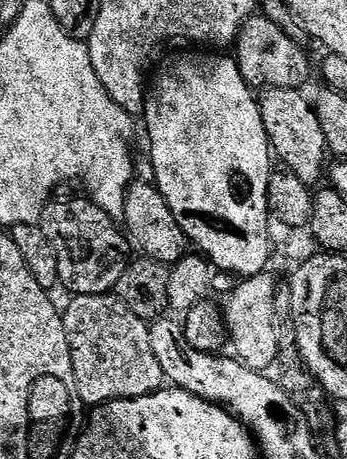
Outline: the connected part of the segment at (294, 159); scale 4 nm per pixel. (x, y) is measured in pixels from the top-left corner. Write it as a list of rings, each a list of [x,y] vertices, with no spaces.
[[[267,88],[258,95],[260,114],[267,130],[269,146],[274,157],[282,160],[289,170],[326,167],[327,149],[323,138],[323,126],[319,126],[316,107],[298,89]]]

